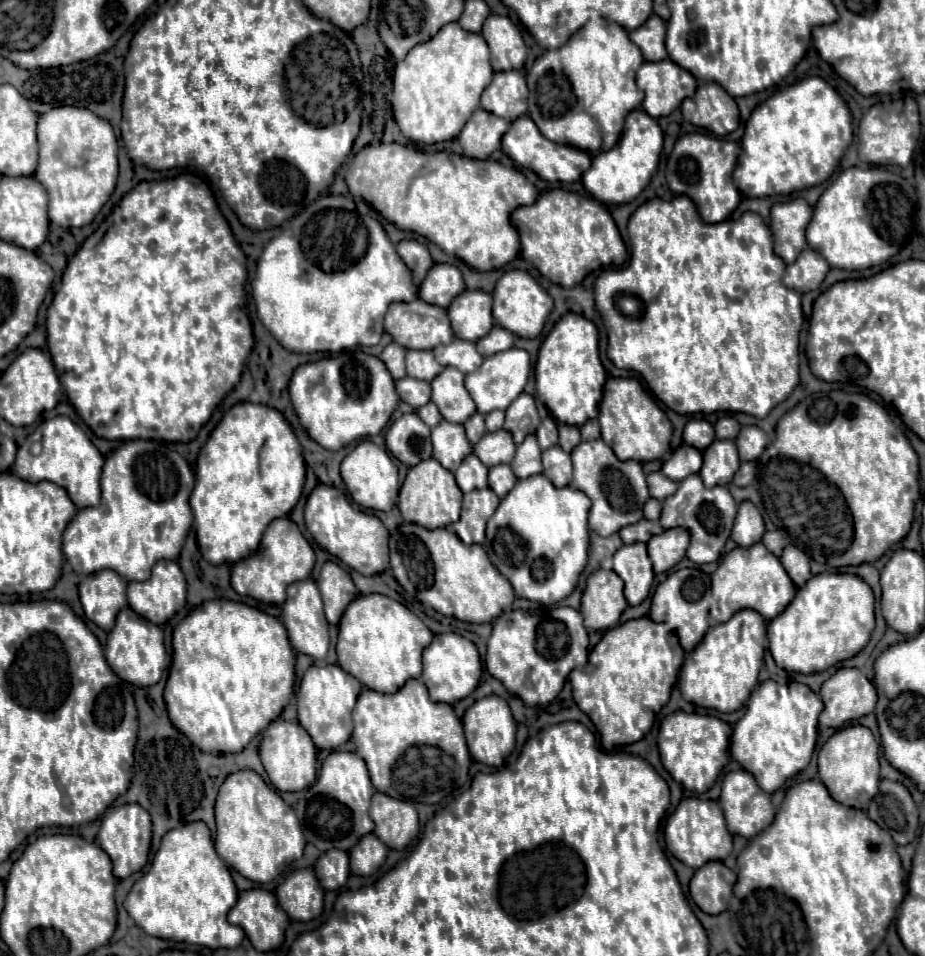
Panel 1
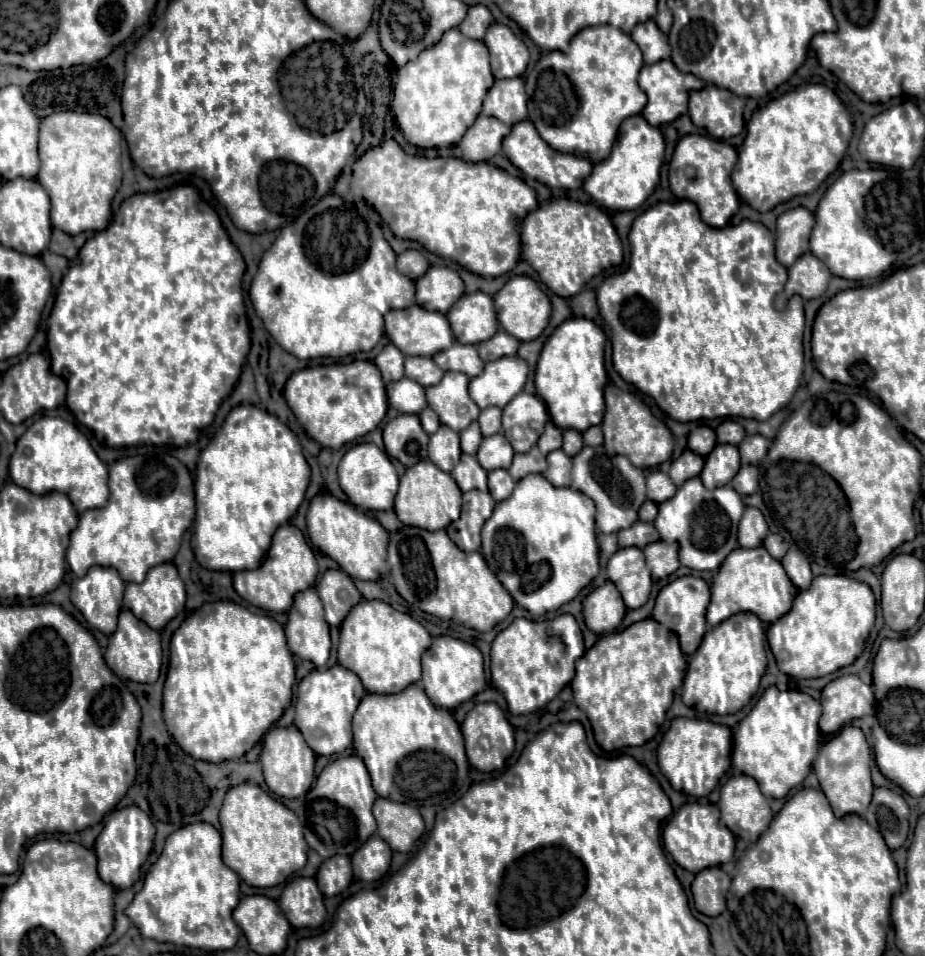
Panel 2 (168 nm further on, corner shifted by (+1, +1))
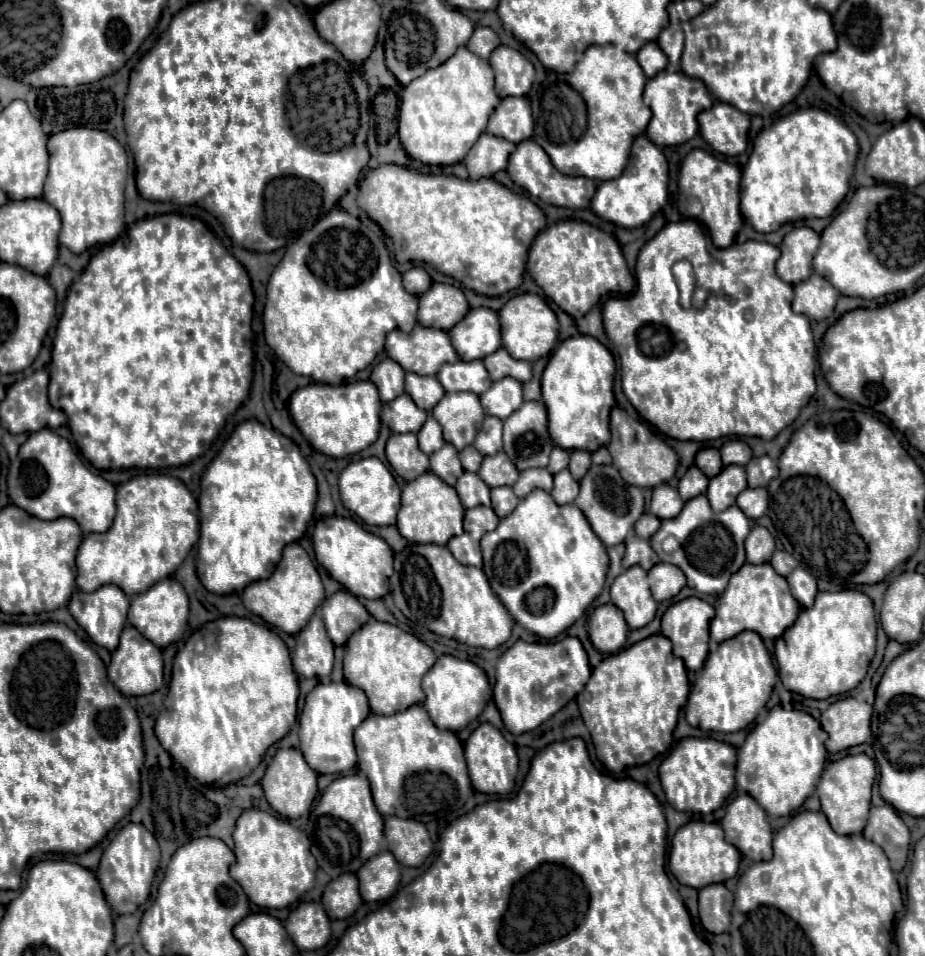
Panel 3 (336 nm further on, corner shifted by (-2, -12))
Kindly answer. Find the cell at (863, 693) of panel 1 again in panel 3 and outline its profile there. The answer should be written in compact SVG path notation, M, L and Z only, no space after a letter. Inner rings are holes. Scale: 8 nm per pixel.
M854 697L832 703L820 717L822 729L830 735L826 749L830 753L840 753L848 747L868 743L872 737L870 717L872 707Z

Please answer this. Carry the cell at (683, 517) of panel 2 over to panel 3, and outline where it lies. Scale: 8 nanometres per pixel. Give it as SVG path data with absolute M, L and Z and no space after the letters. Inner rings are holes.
M698 495L684 503L682 513L676 519L664 519L660 531L652 535L650 543L660 561L680 567L688 579L688 587L698 593L714 595L722 593L728 585L730 575L734 575L746 561L744 539L750 531L750 519L736 507L728 507L722 513L714 513L708 499Z

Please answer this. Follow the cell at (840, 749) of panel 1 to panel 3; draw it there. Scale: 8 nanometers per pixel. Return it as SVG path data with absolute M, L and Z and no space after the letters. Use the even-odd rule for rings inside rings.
M860 753L860 755L846 755L844 759L832 761L824 773L822 779L816 787L816 795L820 797L822 803L822 813L828 817L832 829L840 835L852 835L852 833L862 833L868 821L868 809L870 809L870 795L872 795L872 785L876 779L876 765L874 761Z

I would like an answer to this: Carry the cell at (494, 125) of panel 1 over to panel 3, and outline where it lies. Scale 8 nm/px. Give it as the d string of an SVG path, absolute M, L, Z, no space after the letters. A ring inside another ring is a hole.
M480 135L480 139L474 143L474 147L468 151L464 165L470 173L470 179L482 179L492 177L494 173L506 169L508 157L514 151L514 143L508 143L506 139L494 137L494 135Z

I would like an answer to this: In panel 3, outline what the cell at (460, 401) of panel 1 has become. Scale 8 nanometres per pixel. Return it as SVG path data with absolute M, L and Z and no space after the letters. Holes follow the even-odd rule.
M446 393L432 409L432 417L442 425L444 441L462 451L472 445L482 425L484 409L476 393Z

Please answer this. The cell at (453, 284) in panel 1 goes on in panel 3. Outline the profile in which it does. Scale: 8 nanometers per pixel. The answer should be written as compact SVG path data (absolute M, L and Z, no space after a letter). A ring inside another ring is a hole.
M432 283L432 287L420 295L418 323L424 327L436 327L450 331L468 313L468 301L462 289L444 283Z

